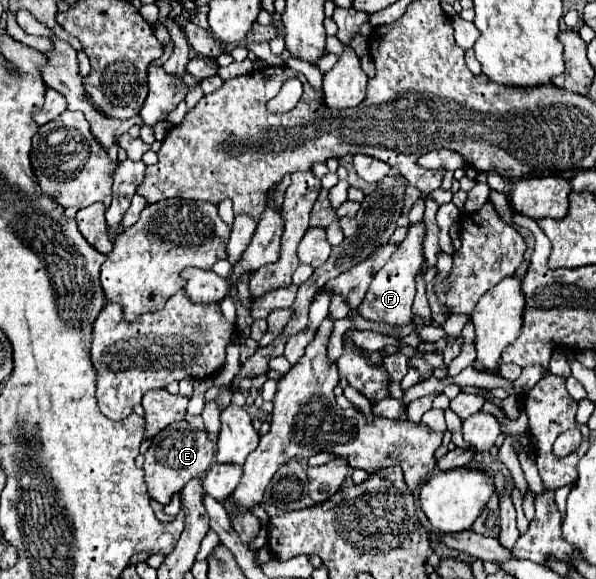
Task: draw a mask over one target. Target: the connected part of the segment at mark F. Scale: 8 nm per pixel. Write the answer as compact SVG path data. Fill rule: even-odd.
M423 223L411 225L405 241L391 255L391 259L383 265L383 269L373 277L369 291L357 309L363 319L387 323L391 327L403 327L413 321L411 305L413 305L413 297L415 297L415 275L421 271L423 261L425 261L423 259L423 233L425 233Z

